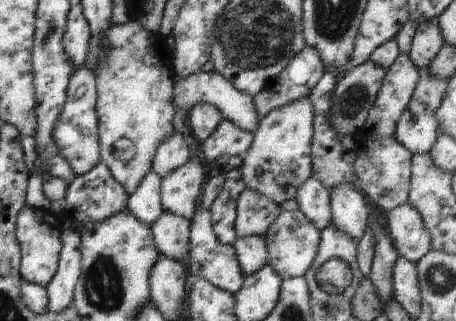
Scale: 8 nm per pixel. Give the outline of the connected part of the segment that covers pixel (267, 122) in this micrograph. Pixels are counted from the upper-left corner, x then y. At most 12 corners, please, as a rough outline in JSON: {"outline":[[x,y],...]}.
{"outline":[[310,95],[261,119],[238,168],[278,205],[313,176]]}

